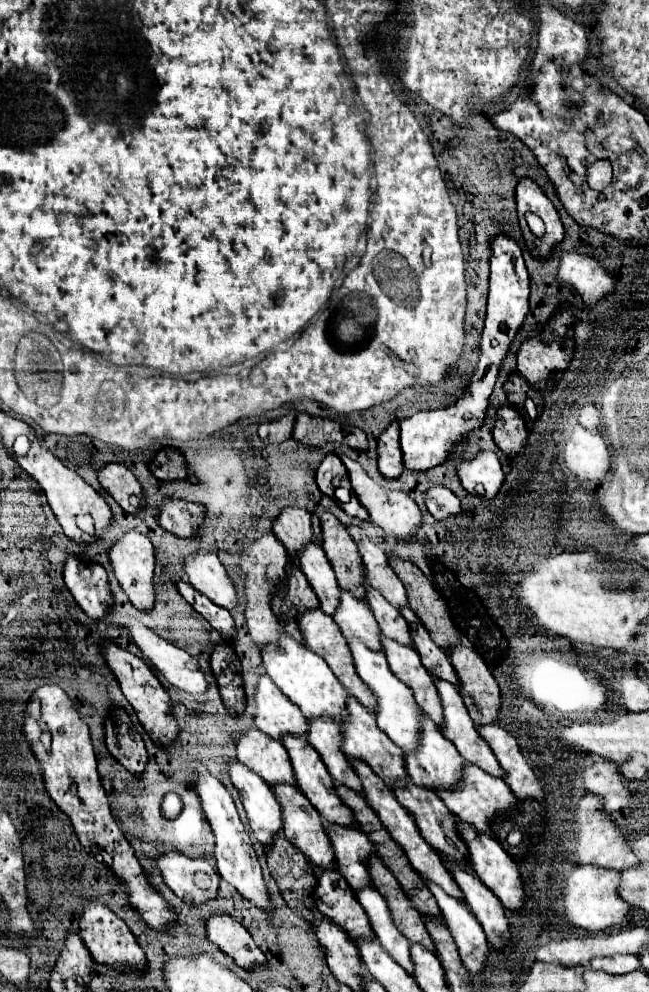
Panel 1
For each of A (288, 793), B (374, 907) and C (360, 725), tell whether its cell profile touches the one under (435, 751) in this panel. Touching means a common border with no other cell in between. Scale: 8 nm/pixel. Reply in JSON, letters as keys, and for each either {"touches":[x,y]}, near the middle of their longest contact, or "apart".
{"A":"apart","B":"apart","C":{"touches":[405,769]}}

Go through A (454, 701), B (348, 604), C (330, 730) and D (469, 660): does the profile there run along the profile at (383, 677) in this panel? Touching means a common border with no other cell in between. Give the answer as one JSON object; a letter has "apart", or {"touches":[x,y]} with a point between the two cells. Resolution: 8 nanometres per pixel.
{"A":"apart","B":{"touches":[364,644]},"C":"apart","D":"apart"}

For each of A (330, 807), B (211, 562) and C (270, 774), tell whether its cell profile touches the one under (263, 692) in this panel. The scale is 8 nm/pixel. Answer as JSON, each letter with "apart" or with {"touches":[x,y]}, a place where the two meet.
{"A":{"touches":[292,735]},"B":"apart","C":{"touches":[268,735]}}

